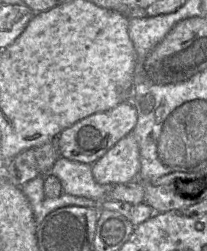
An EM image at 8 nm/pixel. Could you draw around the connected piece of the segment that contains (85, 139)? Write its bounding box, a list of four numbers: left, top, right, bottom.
[58,101,137,165]

